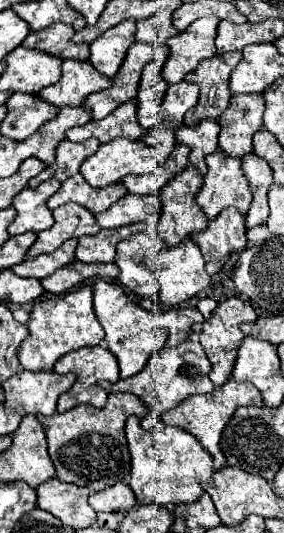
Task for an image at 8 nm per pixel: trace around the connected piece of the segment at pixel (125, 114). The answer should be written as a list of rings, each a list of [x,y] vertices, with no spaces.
[[[125,101],[115,109],[115,113],[107,115],[99,121],[89,121],[83,127],[73,127],[67,131],[69,141],[85,141],[89,137],[97,137],[101,143],[109,143],[117,137],[139,139],[145,135],[145,129],[137,123],[137,101]]]

